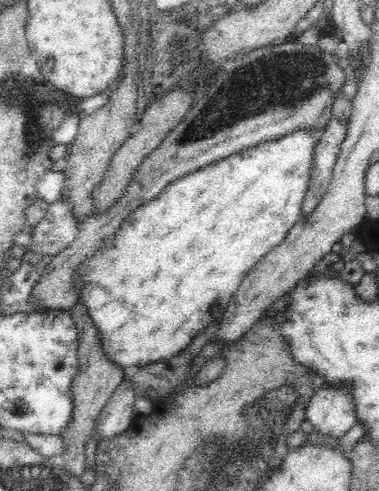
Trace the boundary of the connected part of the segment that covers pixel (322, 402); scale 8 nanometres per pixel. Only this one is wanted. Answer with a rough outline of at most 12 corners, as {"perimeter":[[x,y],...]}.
{"perimeter":[[325,383],[307,404],[316,436],[357,423],[348,385]]}

